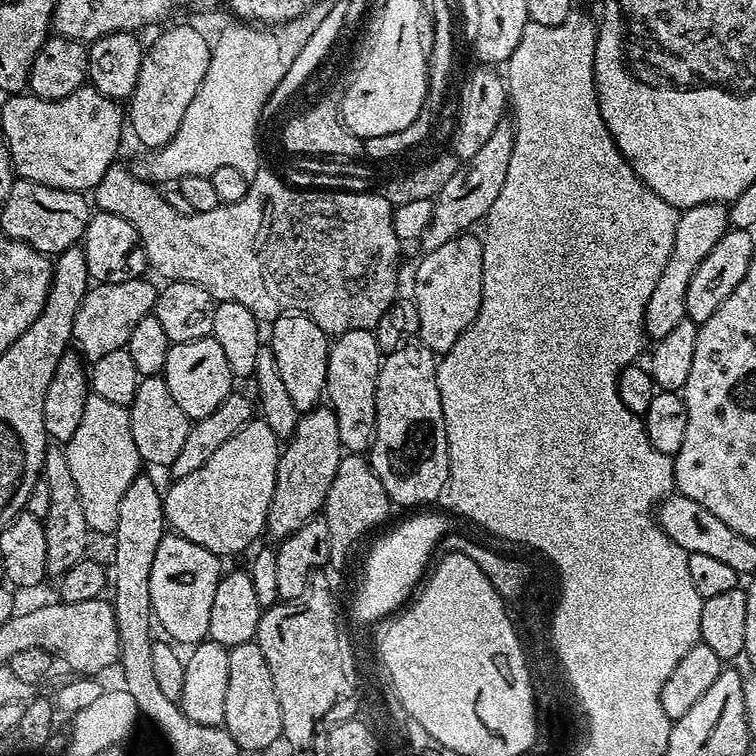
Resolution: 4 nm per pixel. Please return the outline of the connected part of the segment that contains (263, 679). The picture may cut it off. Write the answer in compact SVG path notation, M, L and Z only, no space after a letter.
M255 642L228 649L228 657L230 682L226 686L226 714L222 726L230 738L234 738L241 753L264 752L282 736L282 710L278 706L270 666L266 666L266 657Z

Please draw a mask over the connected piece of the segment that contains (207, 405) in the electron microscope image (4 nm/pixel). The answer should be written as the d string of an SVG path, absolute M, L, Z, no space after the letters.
M214 338L171 345L166 354L166 366L162 375L166 386L170 386L170 394L174 394L178 406L182 406L182 414L186 414L192 422L206 418L208 414L214 414L214 410L218 410L225 398L234 392L234 377L230 366L226 366L226 354L222 354L222 346L218 346Z

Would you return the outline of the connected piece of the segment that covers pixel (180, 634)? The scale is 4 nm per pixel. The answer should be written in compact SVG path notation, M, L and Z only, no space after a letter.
M165 534L158 542L154 566L150 566L150 602L155 623L164 627L169 641L195 646L207 637L210 606L214 606L214 590L218 590L222 575L220 564L221 557L198 546L198 542L190 542L190 538Z

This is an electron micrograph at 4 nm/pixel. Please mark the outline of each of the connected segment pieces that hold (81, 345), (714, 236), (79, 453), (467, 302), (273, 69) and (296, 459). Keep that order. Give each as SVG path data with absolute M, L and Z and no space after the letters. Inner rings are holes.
M148 278L89 287L82 298L82 306L78 306L78 314L74 314L72 331L75 347L82 353L83 359L91 362L102 358L102 354L110 354L110 350L125 347L134 326L138 326L138 322L155 309L157 291L157 285L152 285Z
M699 204L694 208L683 209L677 215L670 258L666 258L666 266L662 266L662 274L654 286L654 294L650 294L650 302L646 302L642 331L649 341L666 338L666 334L670 334L678 322L685 320L686 288L690 286L690 278L694 278L694 270L702 266L706 254L718 246L727 231L728 210L724 204Z
M89 395L86 410L82 410L82 422L78 430L74 430L74 438L66 442L70 474L74 474L78 498L82 498L82 510L86 510L86 522L93 533L115 533L122 494L126 494L134 478L142 472L142 461L138 446L134 446L128 414L128 408Z
M476 234L458 235L450 242L442 242L442 246L425 251L412 280L410 298L418 306L418 340L433 354L449 352L476 321L482 306L484 245L479 235L472 235Z
M245 22L231 23L221 30L220 37L212 44L212 57L206 70L206 78L202 78L202 86L198 86L194 102L186 106L186 114L182 118L182 126L178 126L178 134L174 134L165 148L153 155L156 157L152 160L152 168L164 180L178 182L184 176L211 177L212 172L222 166L232 166L234 170L240 170L244 176L251 178L262 167L262 160L256 153L257 124L265 102L283 79L286 56L284 58L284 52L280 49L279 38L267 27Z
M318 406L299 417L293 436L281 449L274 494L271 495L270 510L267 511L266 532L274 538L273 541L288 539L317 517L324 507L326 494L343 455L338 420L331 407Z

